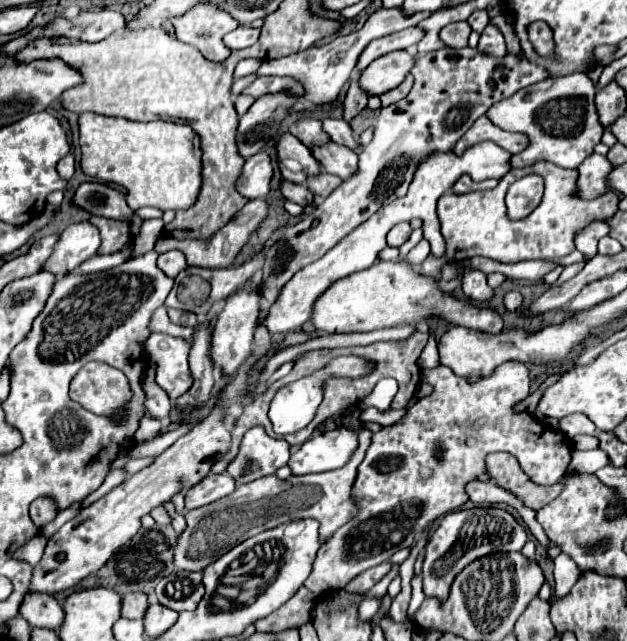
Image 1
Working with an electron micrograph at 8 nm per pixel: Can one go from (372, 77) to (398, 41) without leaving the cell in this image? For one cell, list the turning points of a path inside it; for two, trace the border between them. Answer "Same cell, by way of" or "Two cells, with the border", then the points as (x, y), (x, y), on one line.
Two cells, with the border (358, 75), (363, 73), (363, 70), (373, 60), (389, 54), (389, 52), (404, 50), (410, 55), (415, 56)

